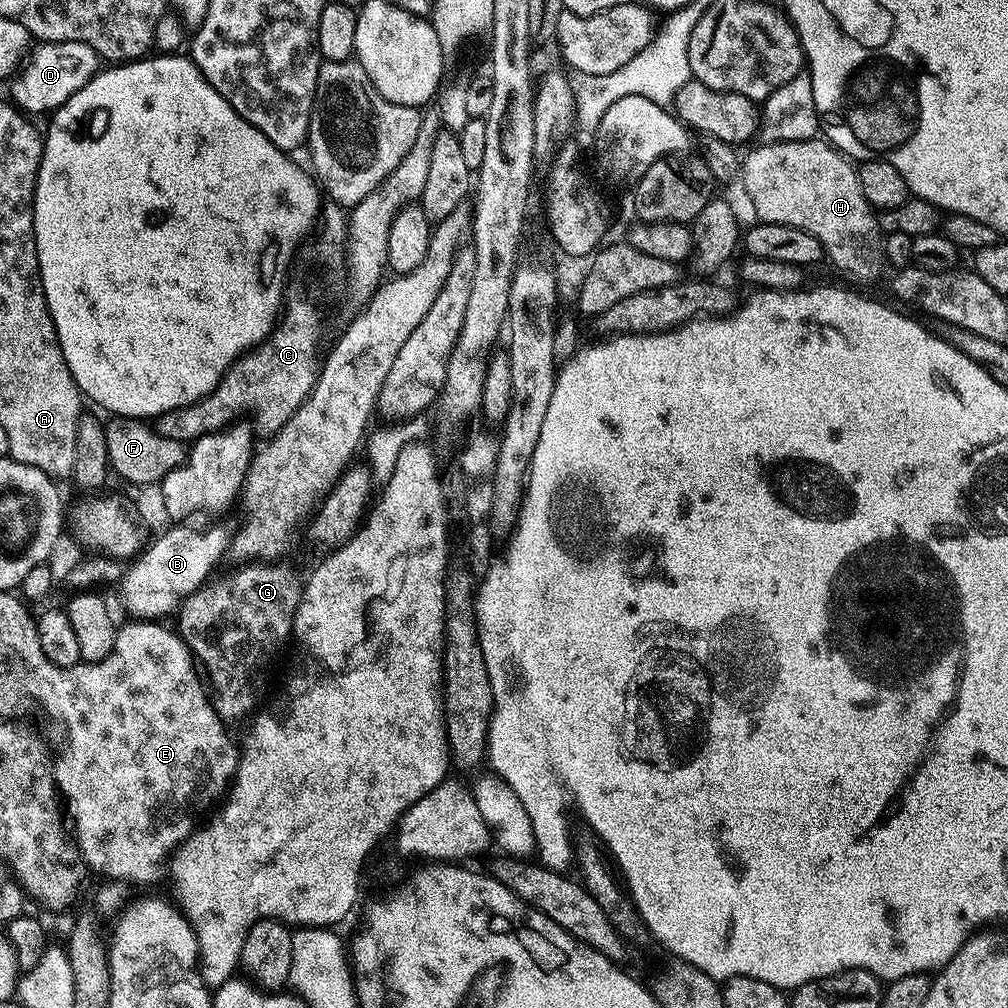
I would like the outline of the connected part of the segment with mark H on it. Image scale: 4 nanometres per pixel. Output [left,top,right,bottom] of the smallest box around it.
[742,138,886,284]

